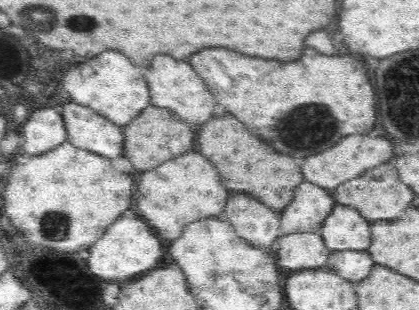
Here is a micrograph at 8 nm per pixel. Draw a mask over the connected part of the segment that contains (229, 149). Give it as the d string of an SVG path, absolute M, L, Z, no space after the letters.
M231 114L227 116L227 118L221 118L221 120L217 120L217 118L212 117L213 120L209 120L195 136L194 142L197 142L197 146L199 146L199 150L213 162L213 166L219 170L219 174L221 174L221 178L223 178L223 186L227 186L229 190L239 190L239 192L249 192L249 195L255 197L257 200L260 200L263 204L266 204L269 208L272 208L275 211L281 212L286 206L293 200L295 188L299 186L304 180L301 170L299 170L299 164L293 160L293 158L289 158L289 156L285 156L285 154L279 154L279 152L275 152L273 148L269 148L267 144L263 144L261 140L257 140L253 134L249 134L249 130L245 128L245 124L243 122L239 122L237 118L233 118Z

